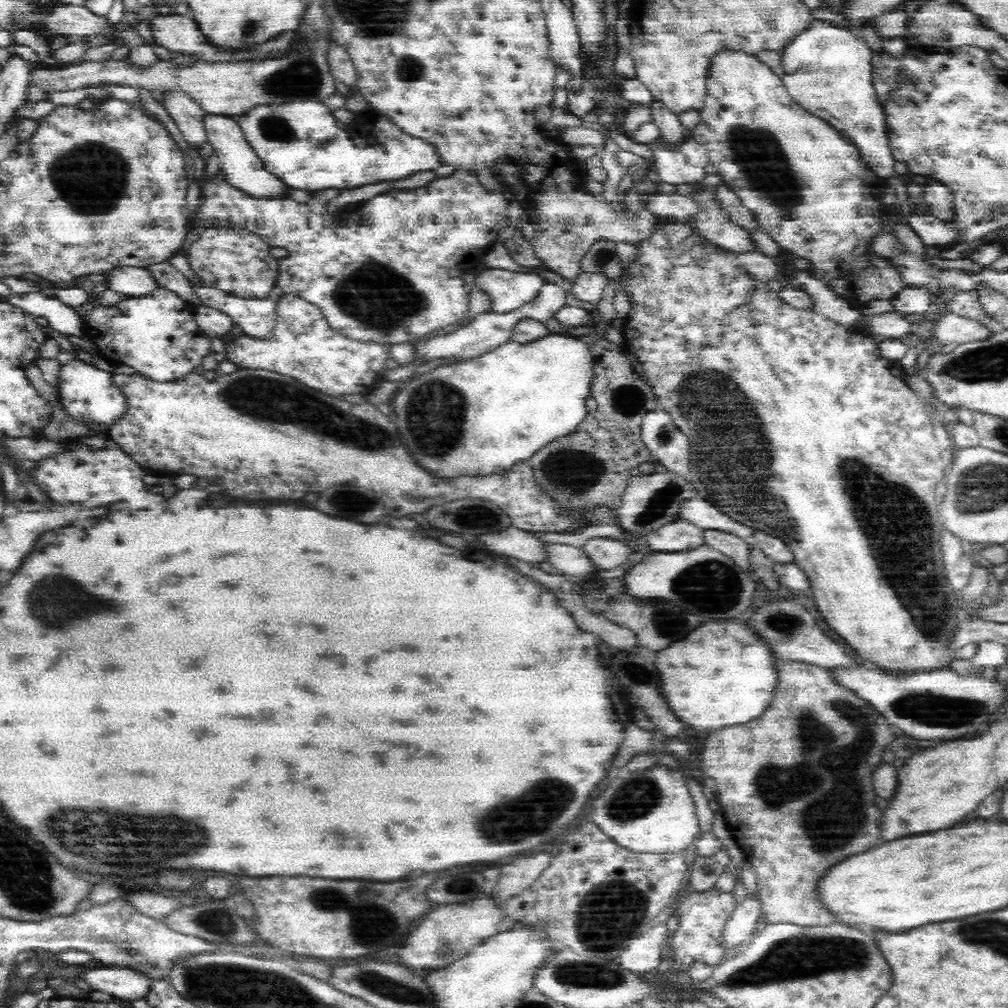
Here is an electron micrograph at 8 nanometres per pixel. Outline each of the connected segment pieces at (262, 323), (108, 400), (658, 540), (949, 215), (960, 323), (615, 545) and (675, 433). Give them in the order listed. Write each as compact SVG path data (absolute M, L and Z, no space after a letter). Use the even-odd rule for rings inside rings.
M463 170L454 171L451 175L446 175L445 177L436 177L434 180L428 182L426 186L421 186L420 188L392 189L388 192L377 194L374 198L360 201L356 206L346 209L343 214L338 215L314 213L308 210L306 204L296 202L288 197L284 197L283 199L252 197L250 194L226 183L224 176L221 176L220 172L217 172L212 180L204 184L201 192L202 196L204 196L204 200L200 204L196 218L201 228L246 229L262 237L262 240L264 240L266 244L272 247L285 248L288 251L288 254L284 258L277 260L278 282L276 282L276 288L269 293L268 298L244 299L238 295L223 292L218 288L211 288L205 285L195 289L196 296L198 296L202 305L212 307L213 309L220 310L221 313L227 314L235 322L237 331L246 333L255 339L263 339L270 336L277 321L276 315L274 314L275 302L284 298L286 295L296 295L318 306L323 312L324 318L328 321L328 325L330 325L334 331L342 333L354 341L374 341L382 345L390 346L402 345L408 344L414 337L427 338L427 336L431 336L432 334L457 327L463 321L464 316L466 316L469 304L469 296L464 289L463 274L468 271L473 271L475 266L480 264L485 250L503 237L502 228L506 228L506 198L504 198L500 192L488 192L488 190L484 190L484 188L478 184L476 176L472 176L472 173Z
M74 358L68 363L64 363L60 369L60 376L52 392L56 394L59 402L78 422L78 424L105 424L108 430L116 420L120 420L124 416L124 412L128 410L125 404L124 393L112 385L113 373L98 369L94 365L80 361Z
M680 519L655 528L647 538L648 548L658 552L686 552L704 546L702 528Z
M927 178L927 183L924 185L923 198L926 204L929 205L928 212L933 217L942 219L944 223L953 223L955 210L950 187L938 180Z
M950 312L941 315L932 323L932 336L943 345L959 345L965 342L984 340L1002 330L1003 327L998 323L988 328L976 320Z
M594 537L587 540L583 550L596 569L608 570L624 564L627 556L634 553L624 541L610 537Z
M666 411L644 414L641 426L644 448L653 460L663 464L672 473L686 476L690 472L690 443L688 437L676 427Z

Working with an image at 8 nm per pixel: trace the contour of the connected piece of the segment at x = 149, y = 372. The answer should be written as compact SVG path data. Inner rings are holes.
M158 288L150 294L140 297L126 297L112 306L92 305L86 301L75 308L82 319L83 334L95 344L98 354L113 364L126 364L138 374L152 380L171 381L192 373L201 365L204 356L209 354L211 337L206 336L193 315L193 306L184 301L176 292Z

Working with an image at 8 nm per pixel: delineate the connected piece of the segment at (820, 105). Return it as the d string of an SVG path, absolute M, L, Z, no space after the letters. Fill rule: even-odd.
M821 15L810 28L798 34L780 53L784 70L781 80L790 96L810 114L828 120L828 124L834 127L847 142L857 147L861 160L872 168L872 172L884 178L896 177L894 171L896 160L889 148L885 114L873 86L873 51L868 44L859 36L854 36L844 24Z

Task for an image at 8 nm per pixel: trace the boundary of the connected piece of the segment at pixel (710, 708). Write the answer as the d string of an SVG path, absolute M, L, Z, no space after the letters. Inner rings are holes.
M744 616L730 618L730 620L710 620L696 628L688 638L671 644L668 648L658 651L658 666L662 674L662 692L664 702L676 717L682 718L684 724L690 724L694 730L715 731L725 726L739 725L740 722L750 722L764 714L772 702L773 691L777 688L776 667L774 667L774 653L768 643L754 630L745 624Z

